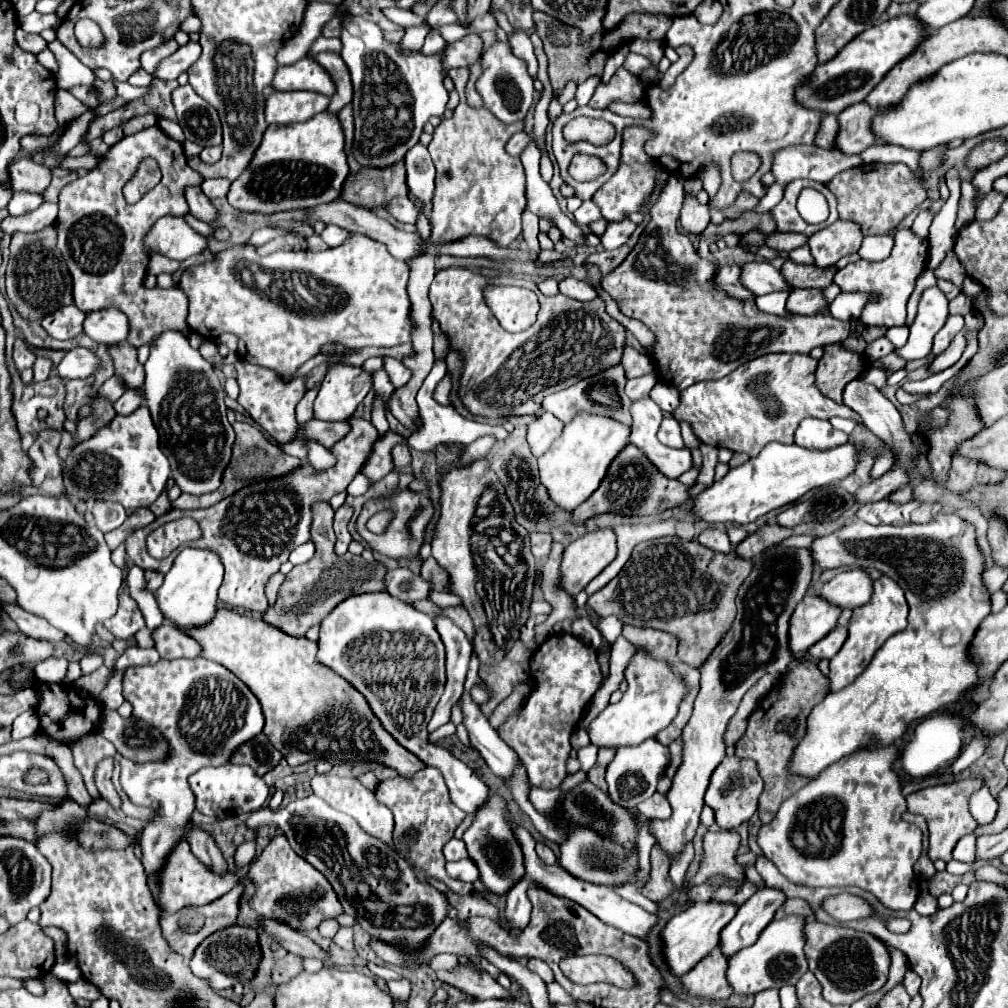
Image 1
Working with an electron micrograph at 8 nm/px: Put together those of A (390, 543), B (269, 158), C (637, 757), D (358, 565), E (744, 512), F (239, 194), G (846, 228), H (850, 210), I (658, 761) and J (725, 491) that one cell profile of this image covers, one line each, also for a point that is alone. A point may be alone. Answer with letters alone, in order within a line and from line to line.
A
B F
C I
D
E J
G
H

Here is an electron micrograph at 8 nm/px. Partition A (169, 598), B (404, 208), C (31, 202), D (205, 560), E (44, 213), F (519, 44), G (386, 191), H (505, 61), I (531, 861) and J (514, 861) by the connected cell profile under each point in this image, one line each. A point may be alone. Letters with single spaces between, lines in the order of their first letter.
A D
B
C
E
F
G
H
I
J

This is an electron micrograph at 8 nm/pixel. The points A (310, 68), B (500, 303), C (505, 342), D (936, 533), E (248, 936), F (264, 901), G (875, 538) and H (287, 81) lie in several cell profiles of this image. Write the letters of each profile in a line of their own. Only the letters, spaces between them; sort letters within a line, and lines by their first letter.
A H
B
C
D G
E
F

